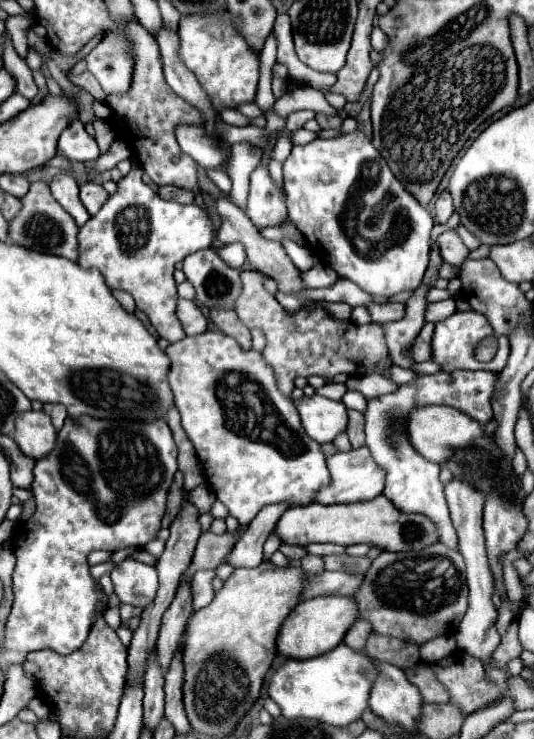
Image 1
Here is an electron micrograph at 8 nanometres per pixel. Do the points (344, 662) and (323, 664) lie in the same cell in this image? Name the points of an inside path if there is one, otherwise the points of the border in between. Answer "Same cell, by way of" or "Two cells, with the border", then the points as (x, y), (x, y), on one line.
Same cell, by way of (334, 665)

